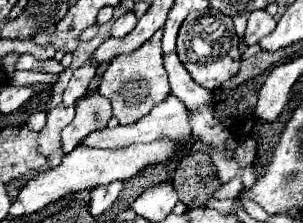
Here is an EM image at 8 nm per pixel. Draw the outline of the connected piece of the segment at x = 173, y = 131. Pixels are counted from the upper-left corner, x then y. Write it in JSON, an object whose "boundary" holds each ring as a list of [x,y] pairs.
{"boundary":[[[170,95],[164,99],[164,103],[158,103],[144,119],[132,123],[132,125],[118,125],[116,129],[102,129],[96,133],[90,133],[80,141],[84,147],[98,147],[98,149],[120,149],[128,147],[132,143],[150,143],[158,137],[172,137],[172,139],[190,139],[190,123],[188,123],[188,111],[180,99]]]}

